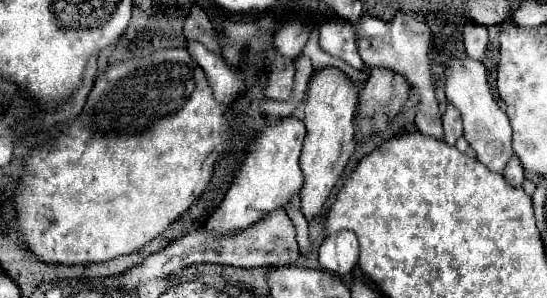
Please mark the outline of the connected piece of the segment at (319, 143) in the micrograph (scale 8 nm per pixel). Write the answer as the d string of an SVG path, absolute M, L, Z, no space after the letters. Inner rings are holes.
M327 66L327 68L315 70L309 80L305 120L303 120L307 126L307 136L305 136L303 154L299 160L301 170L305 174L305 184L301 188L301 212L305 214L307 220L319 216L327 196L331 194L349 156L353 154L353 148L355 148L353 114L357 108L357 96L359 96L359 86L353 80L349 80L349 76L341 72L339 68Z

